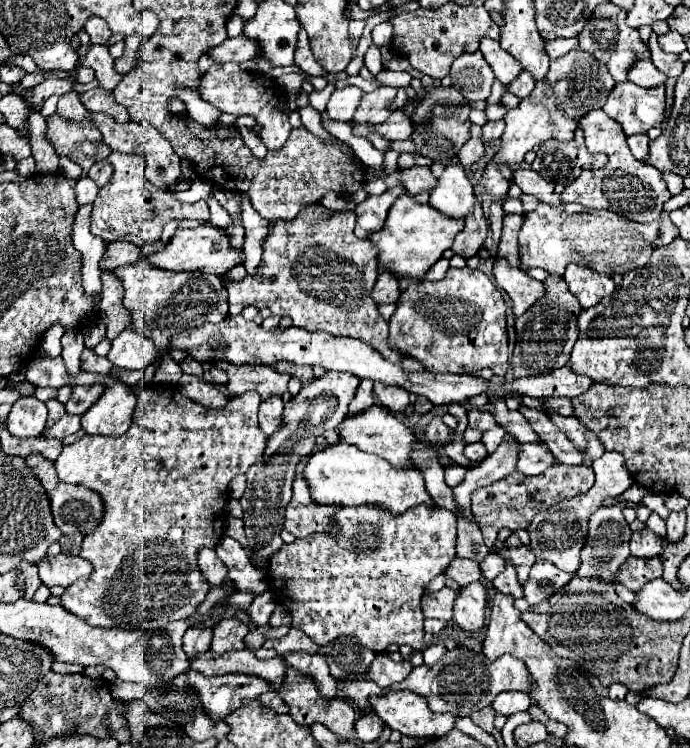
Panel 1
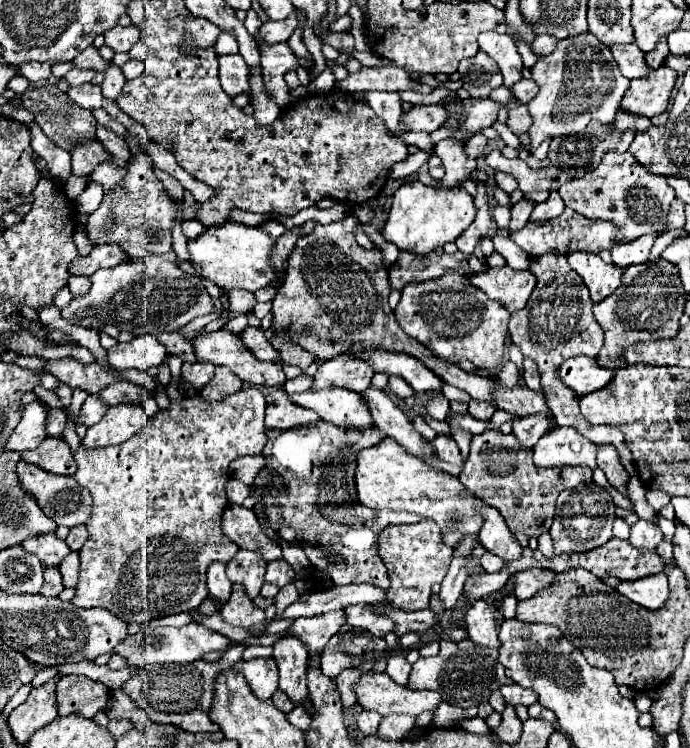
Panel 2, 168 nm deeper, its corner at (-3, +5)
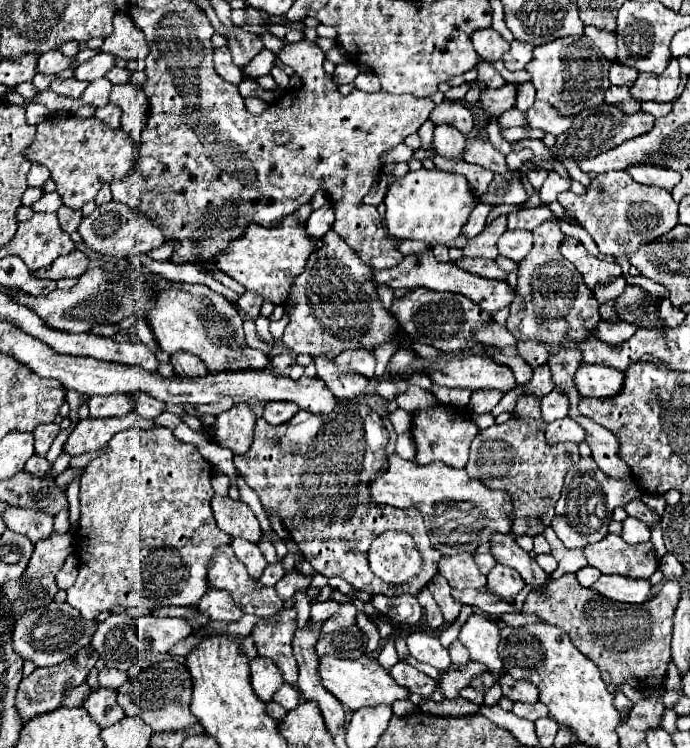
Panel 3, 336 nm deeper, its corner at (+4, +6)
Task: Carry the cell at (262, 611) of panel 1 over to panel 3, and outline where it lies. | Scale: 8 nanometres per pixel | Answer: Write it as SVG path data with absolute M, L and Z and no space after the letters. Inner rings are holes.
M270 563L270 565L264 569L264 573L262 573L262 577L260 577L260 583L272 587L272 585L276 585L284 575L286 575L286 571L284 571L282 563Z

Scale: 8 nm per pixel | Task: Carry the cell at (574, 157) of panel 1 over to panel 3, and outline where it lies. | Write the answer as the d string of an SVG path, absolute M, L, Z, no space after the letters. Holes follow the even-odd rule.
M604 103L604 105L600 105L592 111L580 111L580 115L574 117L572 127L568 131L564 131L562 135L558 135L558 141L556 141L554 149L562 155L564 161L572 159L572 161L580 163L580 161L596 157L596 155L600 155L608 149L614 149L628 139L634 139L634 137L640 137L640 135L648 133L654 127L654 121L656 121L654 115L648 115L644 111L628 115L620 107Z

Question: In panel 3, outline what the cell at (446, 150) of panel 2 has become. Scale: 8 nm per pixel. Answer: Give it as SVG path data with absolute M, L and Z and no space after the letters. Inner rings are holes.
M436 125L436 129L434 129L434 147L436 147L438 155L442 155L442 157L460 159L460 155L464 155L466 137L460 131L456 131L456 127Z

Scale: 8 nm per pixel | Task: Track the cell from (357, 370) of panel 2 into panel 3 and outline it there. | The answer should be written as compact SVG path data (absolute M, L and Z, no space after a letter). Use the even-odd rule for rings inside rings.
M348 349L348 351L342 351L336 359L334 359L336 367L342 367L342 369L352 369L352 371L358 371L360 375L364 377L372 377L374 375L374 351L364 351L364 349Z

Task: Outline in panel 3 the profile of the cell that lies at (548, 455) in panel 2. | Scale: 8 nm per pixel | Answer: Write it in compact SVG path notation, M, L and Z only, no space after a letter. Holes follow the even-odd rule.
M558 419L548 423L546 429L546 439L548 443L562 443L562 441L572 441L572 443L580 443L584 439L584 429L574 421L574 419Z

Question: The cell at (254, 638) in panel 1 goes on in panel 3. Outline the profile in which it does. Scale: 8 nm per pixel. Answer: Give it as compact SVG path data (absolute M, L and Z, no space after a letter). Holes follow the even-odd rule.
M164 659L152 663L148 669L140 671L138 677L126 681L118 689L118 705L124 709L128 717L142 717L146 725L154 731L170 731L170 729L184 729L196 723L196 717L190 713L190 699L192 699L192 679L184 663L174 659Z

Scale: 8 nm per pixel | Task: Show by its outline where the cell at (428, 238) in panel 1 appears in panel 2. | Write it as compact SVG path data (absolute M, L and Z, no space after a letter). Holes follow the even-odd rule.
M419 180L407 182L397 188L393 194L393 204L389 210L387 224L383 228L383 238L387 242L393 242L399 252L413 252L417 256L427 256L447 242L455 242L455 238L471 226L475 218L475 204L473 196L463 190L435 190L431 186L425 186Z

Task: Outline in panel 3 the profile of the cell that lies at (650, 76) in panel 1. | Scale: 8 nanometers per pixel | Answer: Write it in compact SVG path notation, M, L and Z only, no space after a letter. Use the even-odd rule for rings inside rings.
M584 27L584 35L604 53L604 57L608 61L614 61L614 53L616 53L616 35L608 33L608 31L600 31L596 27Z

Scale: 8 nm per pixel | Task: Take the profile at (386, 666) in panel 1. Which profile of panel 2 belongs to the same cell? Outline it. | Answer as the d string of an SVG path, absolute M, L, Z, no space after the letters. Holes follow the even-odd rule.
M391 654L387 658L387 670L385 670L397 684L407 686L407 678L411 672L411 664L405 660L403 654Z

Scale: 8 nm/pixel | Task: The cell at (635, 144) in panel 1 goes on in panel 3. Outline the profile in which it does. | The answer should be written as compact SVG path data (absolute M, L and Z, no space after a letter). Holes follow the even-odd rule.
M632 83L622 85L622 87L614 87L614 85L612 85L612 87L604 93L604 103L616 105L616 107L620 107L620 109L626 111L626 113L638 113L638 109L640 109L642 103L640 103L638 99L632 99L632 95L628 95L630 87L632 87Z

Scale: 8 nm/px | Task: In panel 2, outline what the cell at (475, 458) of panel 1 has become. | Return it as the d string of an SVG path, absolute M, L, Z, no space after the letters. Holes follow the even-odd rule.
M483 432L471 438L471 450L465 460L461 482L469 486L483 502L499 508L507 522L507 528L517 534L539 536L549 530L555 512L555 500L561 490L576 488L581 483L592 482L592 470L586 465L564 466L564 468L537 468L533 462L521 465L521 448L513 434Z

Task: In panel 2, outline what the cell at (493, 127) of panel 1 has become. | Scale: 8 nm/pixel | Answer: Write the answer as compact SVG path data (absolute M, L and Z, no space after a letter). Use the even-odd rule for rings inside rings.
M519 104L515 110L509 110L507 128L513 134L523 134L529 128L529 124L531 124L531 118L529 118L529 112L527 112L525 104Z

